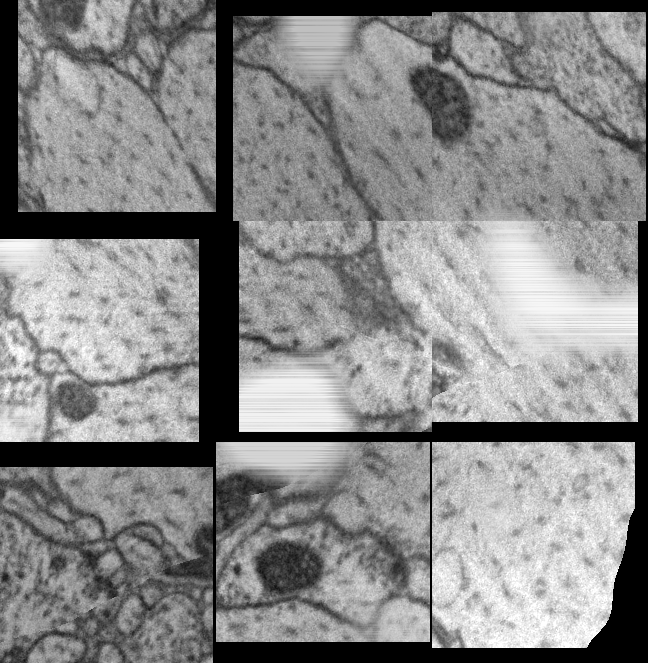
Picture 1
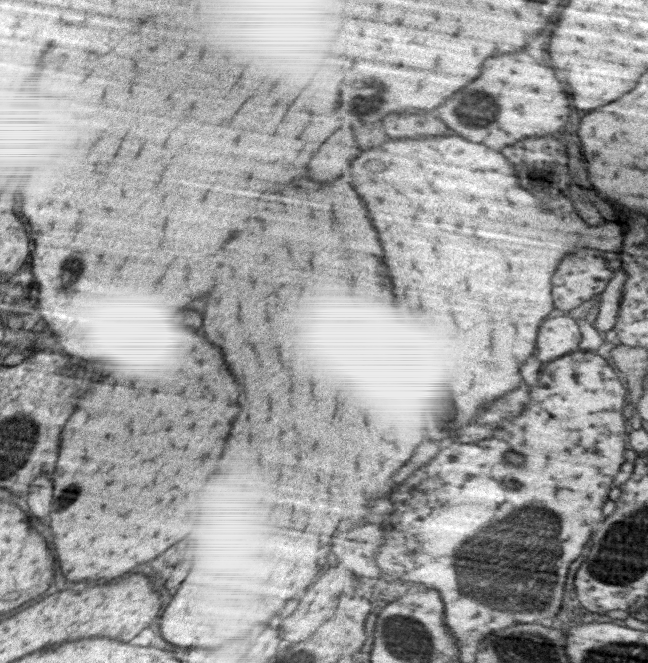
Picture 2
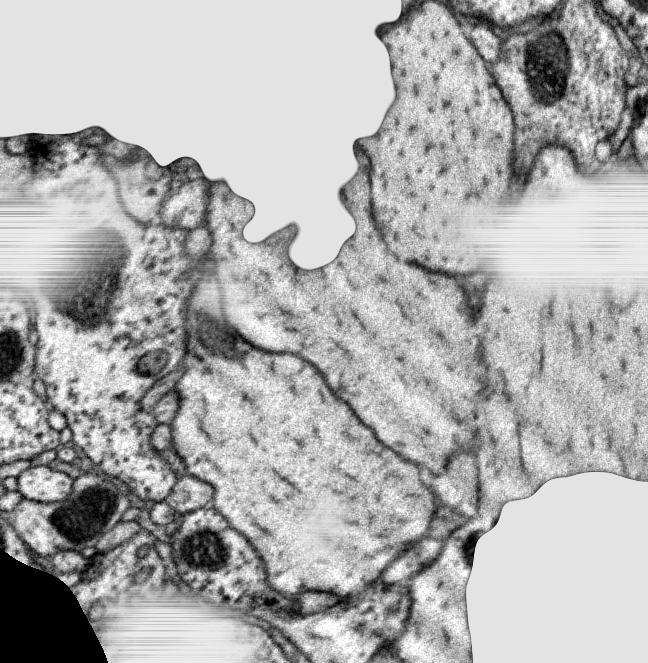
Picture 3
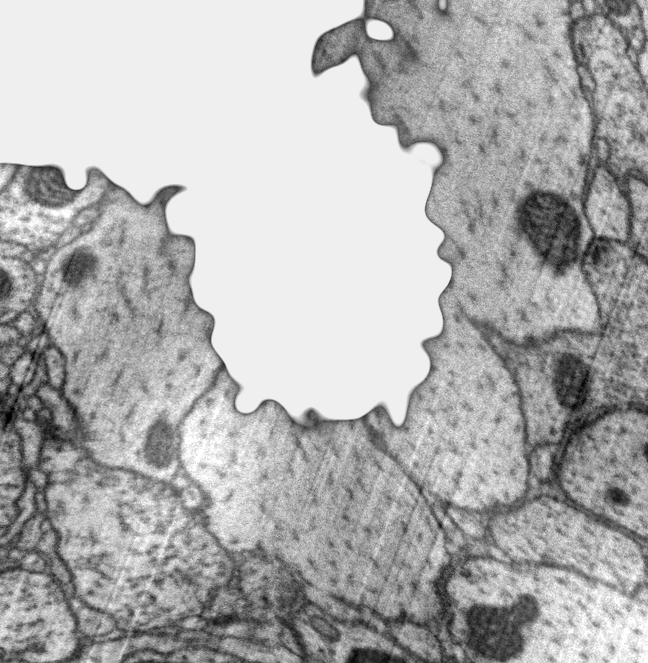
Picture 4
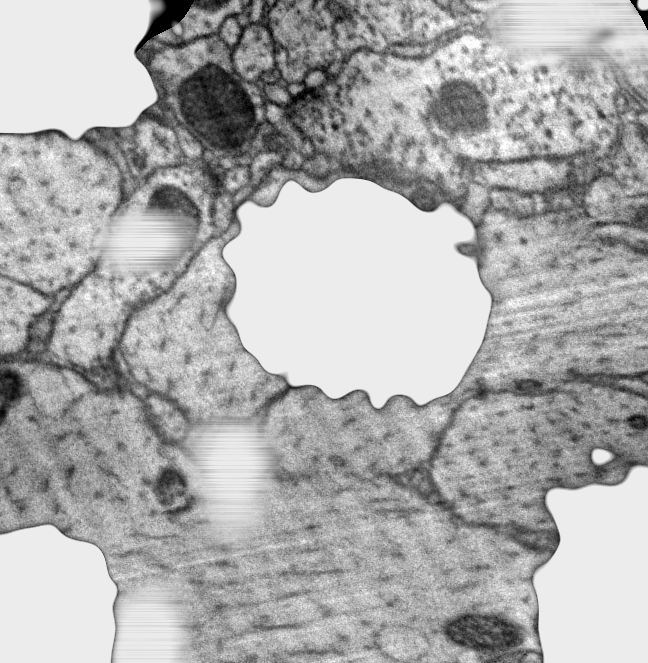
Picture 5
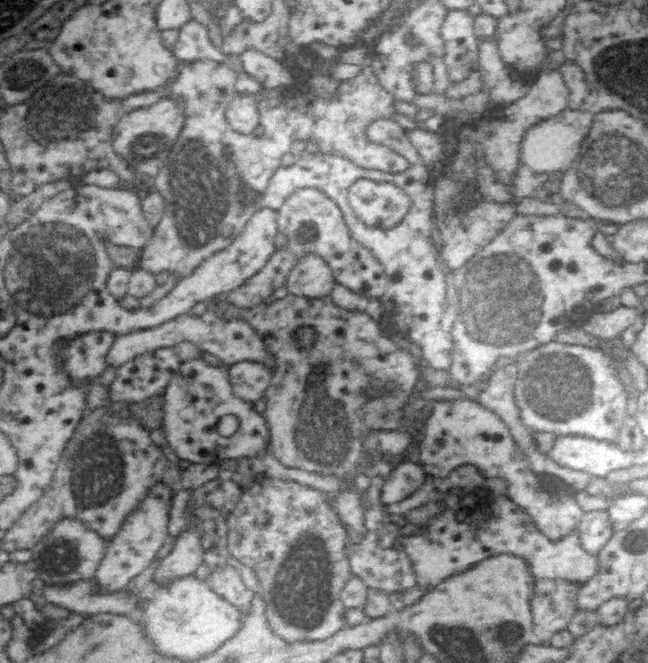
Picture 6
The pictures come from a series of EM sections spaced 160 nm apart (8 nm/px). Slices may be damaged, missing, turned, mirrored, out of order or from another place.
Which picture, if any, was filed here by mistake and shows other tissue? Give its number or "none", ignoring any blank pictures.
6

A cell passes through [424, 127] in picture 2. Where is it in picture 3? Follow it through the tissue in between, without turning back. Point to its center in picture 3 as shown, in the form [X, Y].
[404, 566]

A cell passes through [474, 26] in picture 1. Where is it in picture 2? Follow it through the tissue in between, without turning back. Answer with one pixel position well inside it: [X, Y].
[6, 247]

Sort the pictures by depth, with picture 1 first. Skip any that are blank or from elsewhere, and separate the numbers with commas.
1, 4, 5, 3, 2

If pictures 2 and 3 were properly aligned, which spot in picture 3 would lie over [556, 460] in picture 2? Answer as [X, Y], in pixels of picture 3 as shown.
[114, 388]

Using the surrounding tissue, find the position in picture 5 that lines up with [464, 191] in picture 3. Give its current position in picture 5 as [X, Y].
[516, 495]

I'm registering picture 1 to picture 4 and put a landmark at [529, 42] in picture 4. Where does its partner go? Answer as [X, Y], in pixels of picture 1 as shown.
[612, 181]

